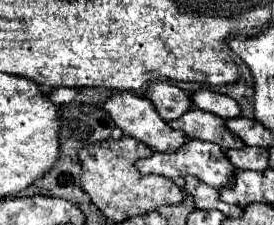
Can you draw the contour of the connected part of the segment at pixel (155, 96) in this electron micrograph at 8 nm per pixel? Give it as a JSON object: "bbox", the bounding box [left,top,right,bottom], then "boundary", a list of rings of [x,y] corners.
{"bbox":[147,83,193,121],"boundary":[[[153,83],[147,89],[147,99],[157,107],[159,115],[165,121],[179,119],[185,111],[193,107],[191,97],[173,83]]]}

